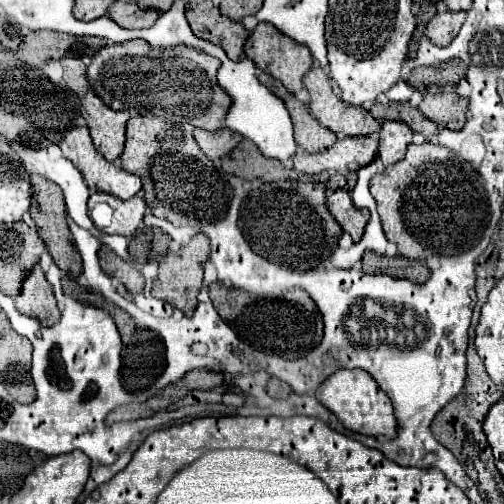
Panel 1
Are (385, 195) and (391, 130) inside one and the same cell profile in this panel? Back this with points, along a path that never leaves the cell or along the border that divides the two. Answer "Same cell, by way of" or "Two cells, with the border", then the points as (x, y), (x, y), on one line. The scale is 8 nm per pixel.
Two cells, with the border (385, 168), (404, 159), (407, 151)

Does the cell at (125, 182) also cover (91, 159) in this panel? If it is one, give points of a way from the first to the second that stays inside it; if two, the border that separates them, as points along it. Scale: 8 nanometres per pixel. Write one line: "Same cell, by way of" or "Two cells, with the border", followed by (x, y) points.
Same cell, by way of (115, 178)

